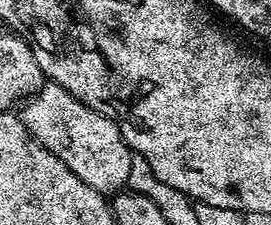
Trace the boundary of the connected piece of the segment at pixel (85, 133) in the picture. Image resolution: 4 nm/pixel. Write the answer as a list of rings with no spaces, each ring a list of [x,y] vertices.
[[[49,81],[43,82],[42,88],[25,100],[22,109],[22,124],[30,130],[32,138],[60,157],[84,185],[103,193],[118,193],[127,186],[132,152],[123,141],[121,126],[115,120],[96,113],[96,109],[72,97],[68,89]]]

